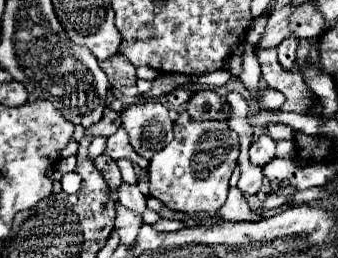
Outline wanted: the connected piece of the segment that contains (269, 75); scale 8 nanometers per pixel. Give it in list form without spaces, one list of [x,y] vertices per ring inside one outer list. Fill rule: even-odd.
[[[257,49],[257,57],[259,57],[261,73],[263,73],[267,85],[285,95],[285,103],[281,107],[283,111],[307,113],[317,103],[317,97],[303,83],[301,73],[299,71],[285,71],[281,67],[275,49]]]

